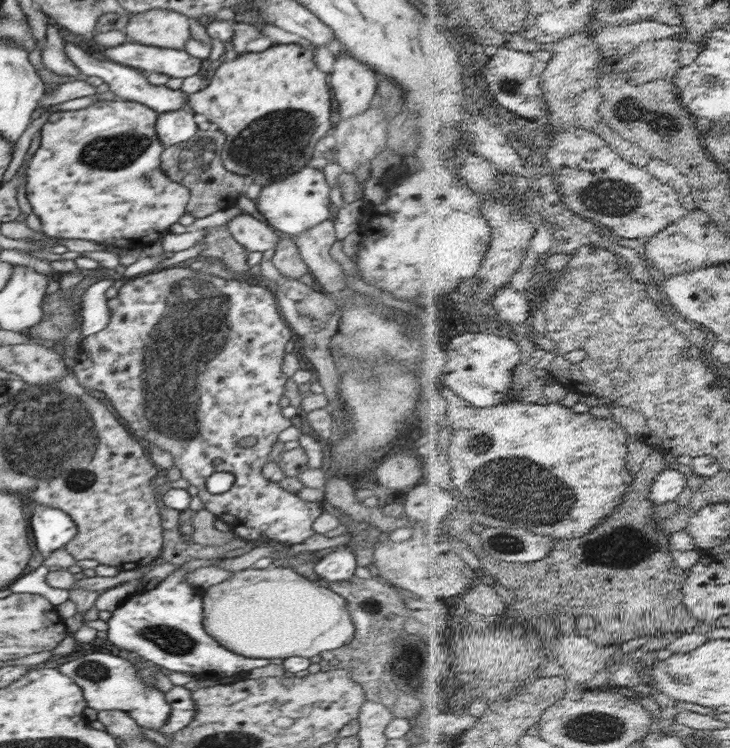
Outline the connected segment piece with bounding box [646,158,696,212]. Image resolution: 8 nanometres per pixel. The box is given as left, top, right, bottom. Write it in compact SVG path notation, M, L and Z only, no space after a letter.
M652 158L646 167L652 177L675 186L676 192L683 198L690 212L696 209L696 202L692 196L694 189L688 184L688 175L682 175L675 165L658 158Z

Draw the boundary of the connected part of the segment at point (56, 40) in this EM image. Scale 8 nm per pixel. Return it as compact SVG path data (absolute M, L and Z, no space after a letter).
M48 20L45 47L42 52L44 66L60 76L78 76L81 72L74 64L74 61L66 56L66 42L54 25L55 22L53 20Z

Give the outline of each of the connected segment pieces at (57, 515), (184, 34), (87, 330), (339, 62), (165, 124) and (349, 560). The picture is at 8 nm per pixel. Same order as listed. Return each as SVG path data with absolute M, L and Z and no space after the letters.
M31 504L31 530L36 546L44 554L64 548L78 532L76 523L56 508Z
M159 8L131 15L124 32L131 42L174 50L184 50L184 44L191 38L189 17L173 10Z
M102 279L84 291L82 307L80 307L82 318L80 341L85 336L100 332L108 324L110 309L108 309L106 291L112 285L112 279Z
M346 50L335 57L334 70L330 73L330 87L333 88L334 98L338 102L339 115L341 120L364 112L377 98L376 88L379 82L379 74L373 71L367 64L356 60Z
M184 110L160 113L155 129L159 141L166 147L193 139L199 132L192 113Z
M336 548L322 553L312 570L322 578L323 583L333 583L352 578L356 567L356 557L350 549Z

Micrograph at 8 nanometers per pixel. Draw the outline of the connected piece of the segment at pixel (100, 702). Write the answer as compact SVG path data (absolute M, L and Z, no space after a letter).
M95 651L80 655L75 660L57 667L59 672L69 676L82 690L87 706L98 711L120 710L128 713L130 719L136 721L140 728L158 730L168 724L170 705L165 694L156 687L143 683L138 669L128 660L113 653Z

